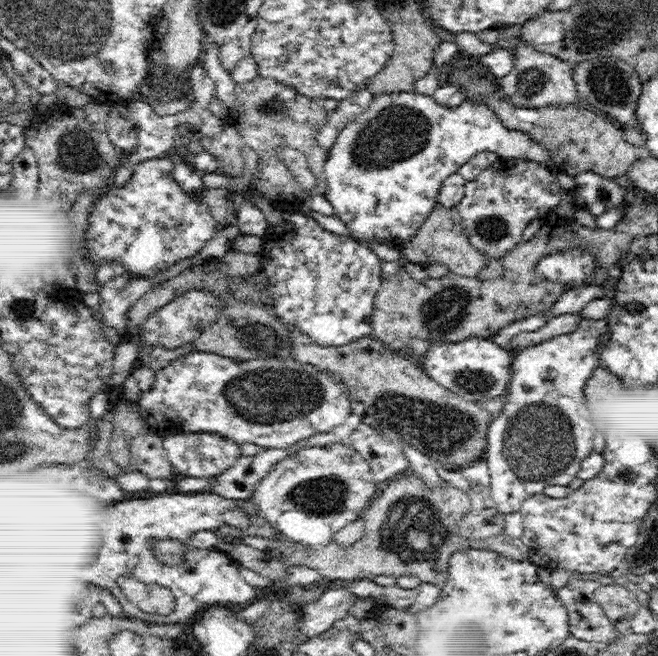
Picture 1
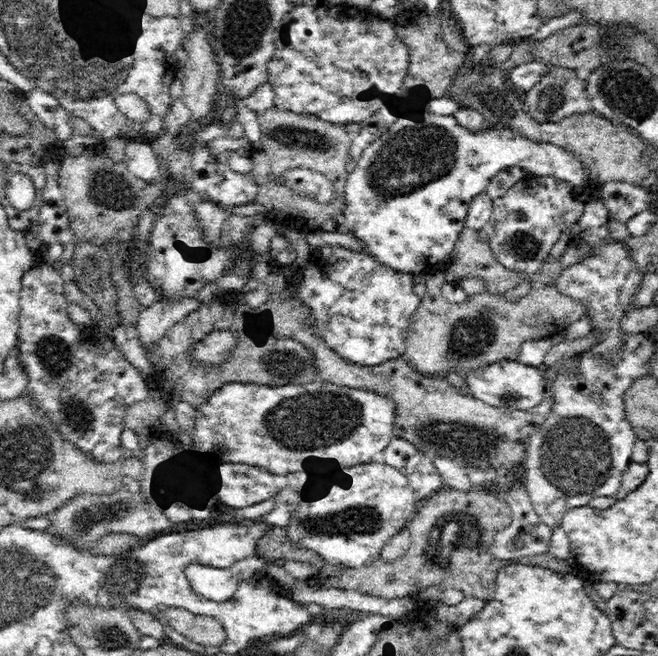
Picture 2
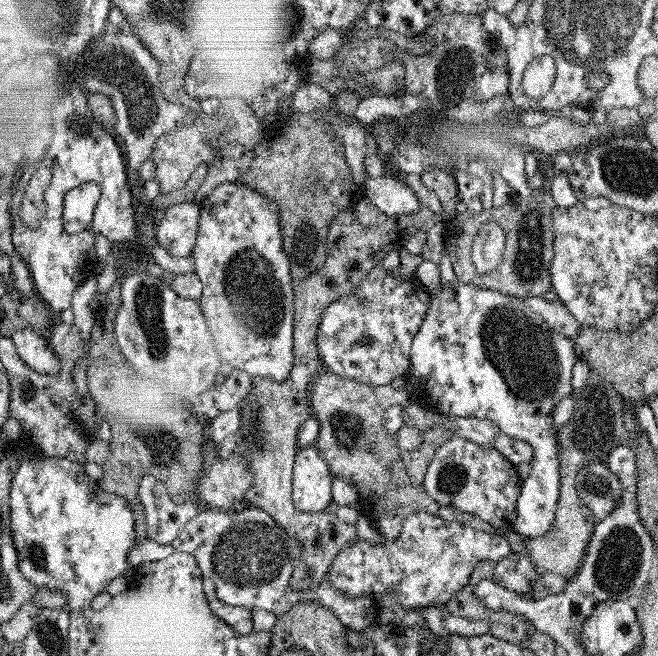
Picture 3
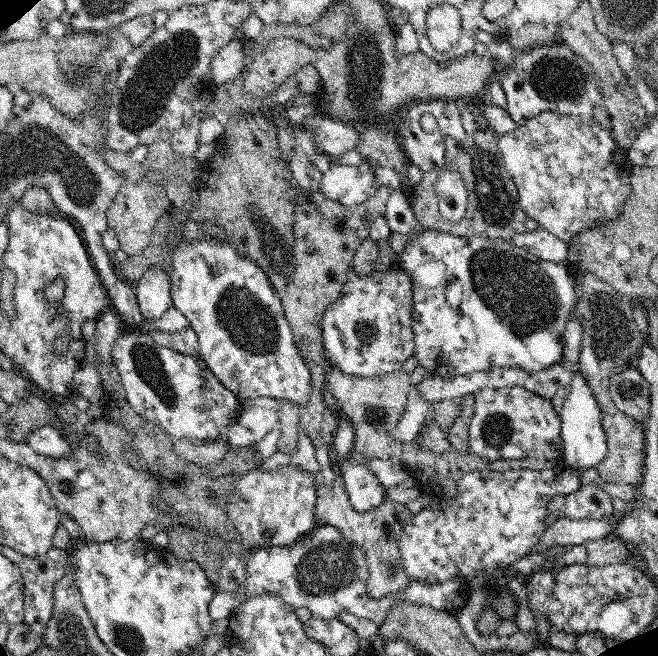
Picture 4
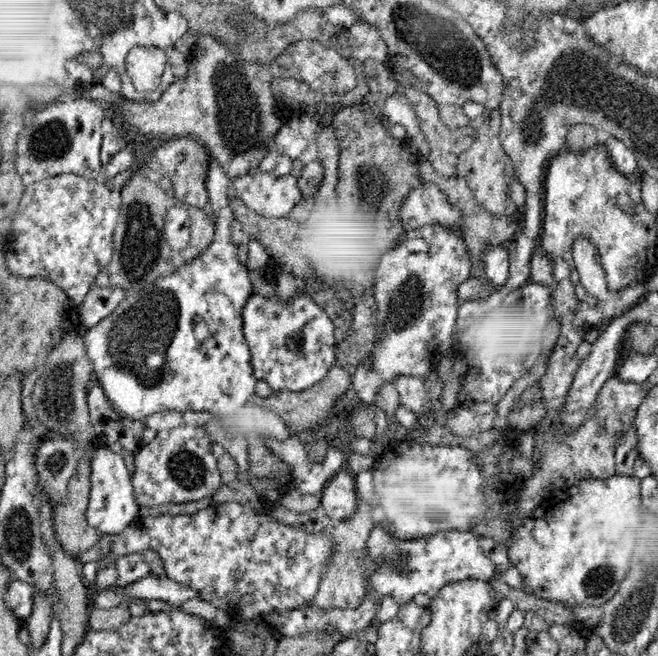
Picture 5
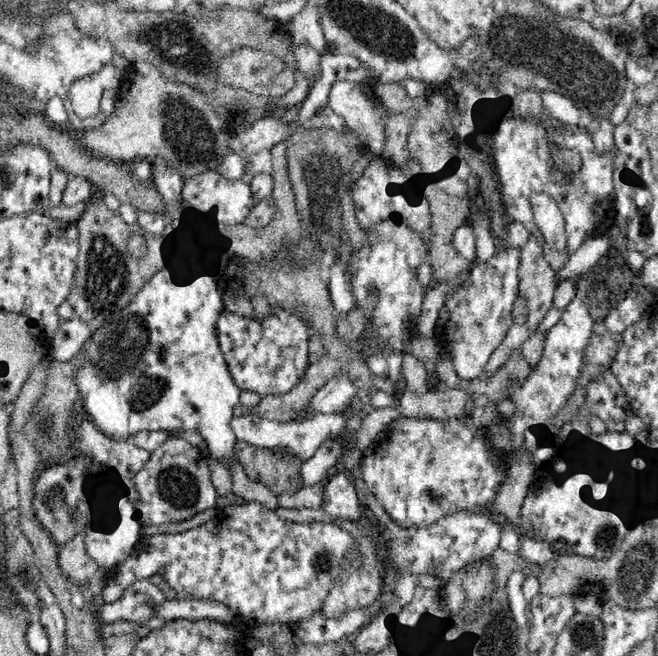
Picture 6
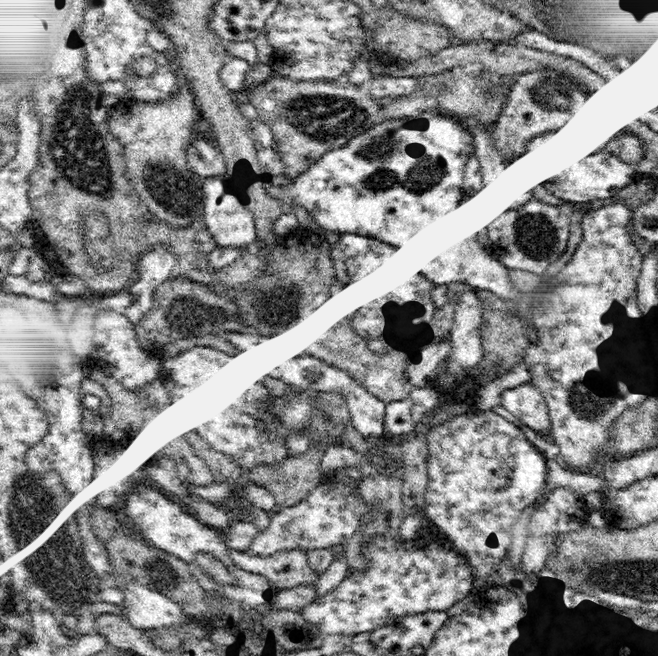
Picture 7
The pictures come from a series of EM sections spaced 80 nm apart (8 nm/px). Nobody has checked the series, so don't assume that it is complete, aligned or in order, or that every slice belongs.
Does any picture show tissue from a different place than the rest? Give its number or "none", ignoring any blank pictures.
none

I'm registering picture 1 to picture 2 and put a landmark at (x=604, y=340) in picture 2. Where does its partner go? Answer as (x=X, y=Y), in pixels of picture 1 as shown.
(x=572, y=330)

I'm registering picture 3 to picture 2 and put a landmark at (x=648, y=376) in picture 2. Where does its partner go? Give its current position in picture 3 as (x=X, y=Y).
(x=339, y=616)

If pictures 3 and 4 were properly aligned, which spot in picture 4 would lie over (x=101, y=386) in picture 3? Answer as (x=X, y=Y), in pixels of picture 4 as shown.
(x=133, y=458)

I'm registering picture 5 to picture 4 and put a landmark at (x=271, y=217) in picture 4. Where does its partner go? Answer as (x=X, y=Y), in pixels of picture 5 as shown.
(x=357, y=206)

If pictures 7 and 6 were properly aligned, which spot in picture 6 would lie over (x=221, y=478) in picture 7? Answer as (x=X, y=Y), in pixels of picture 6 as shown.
(x=456, y=207)

